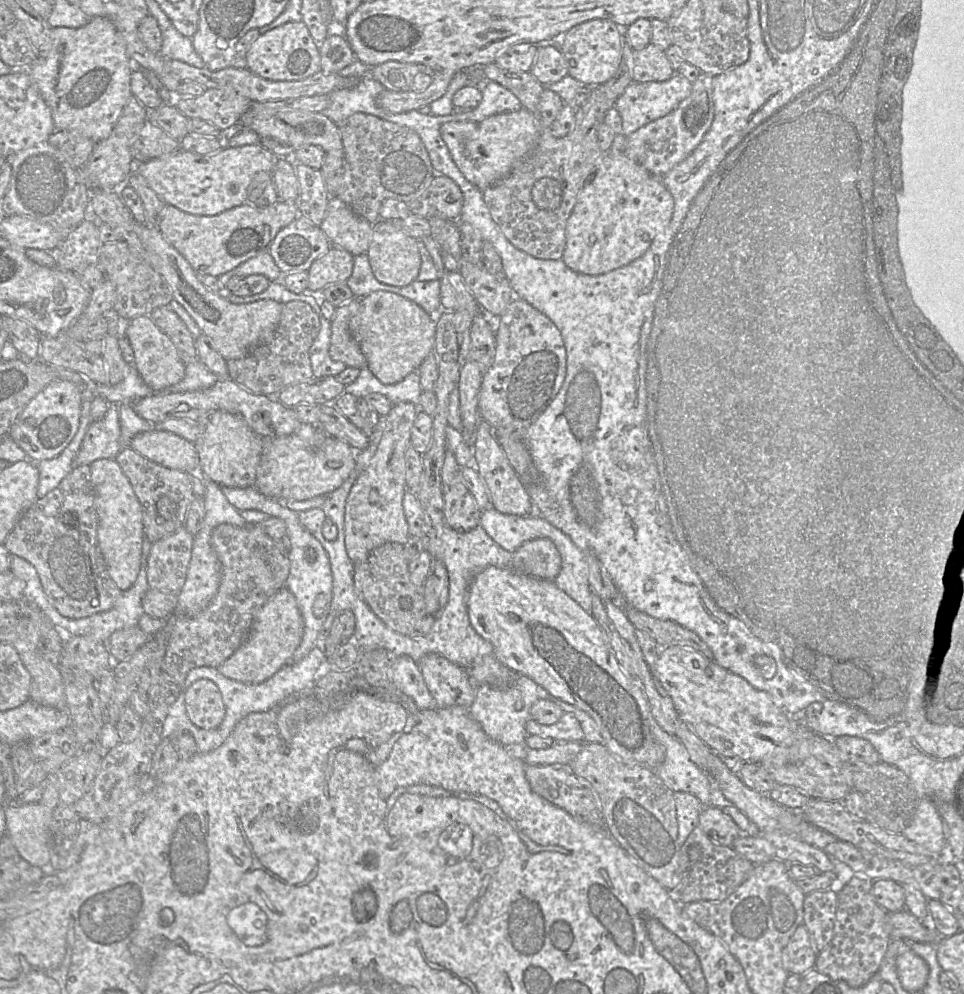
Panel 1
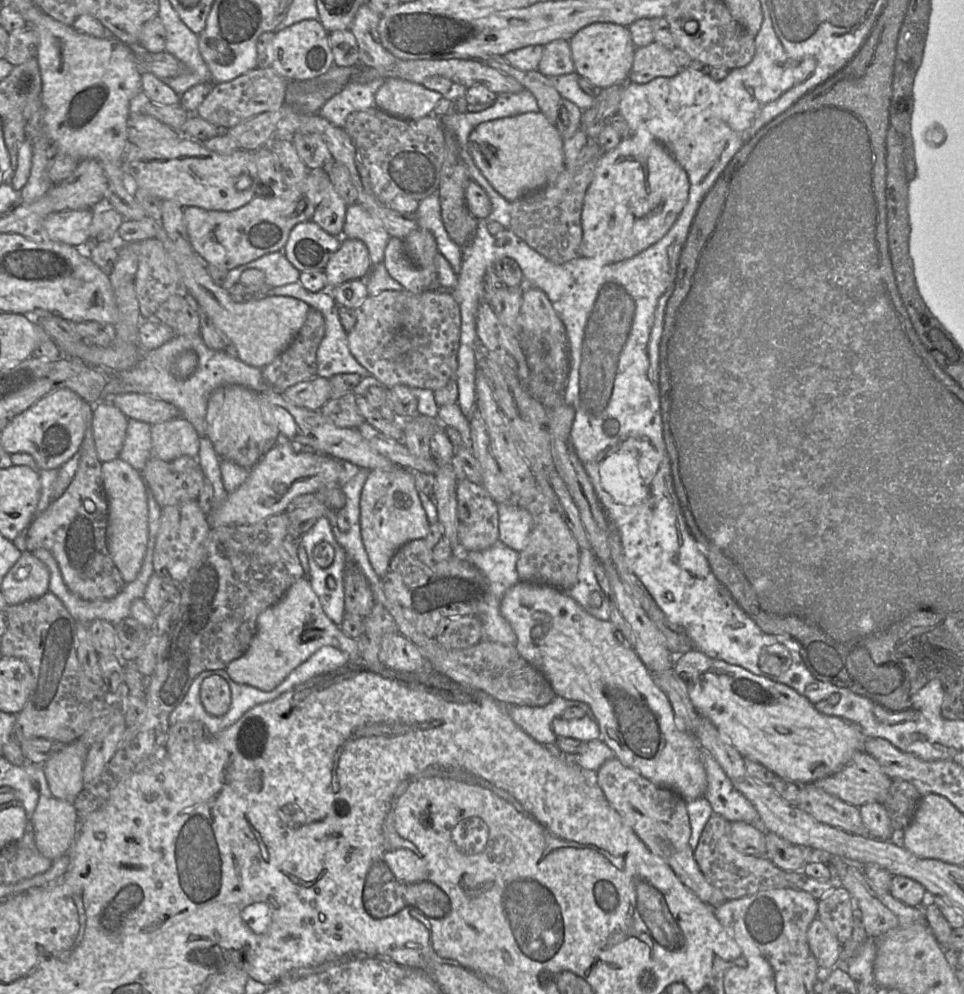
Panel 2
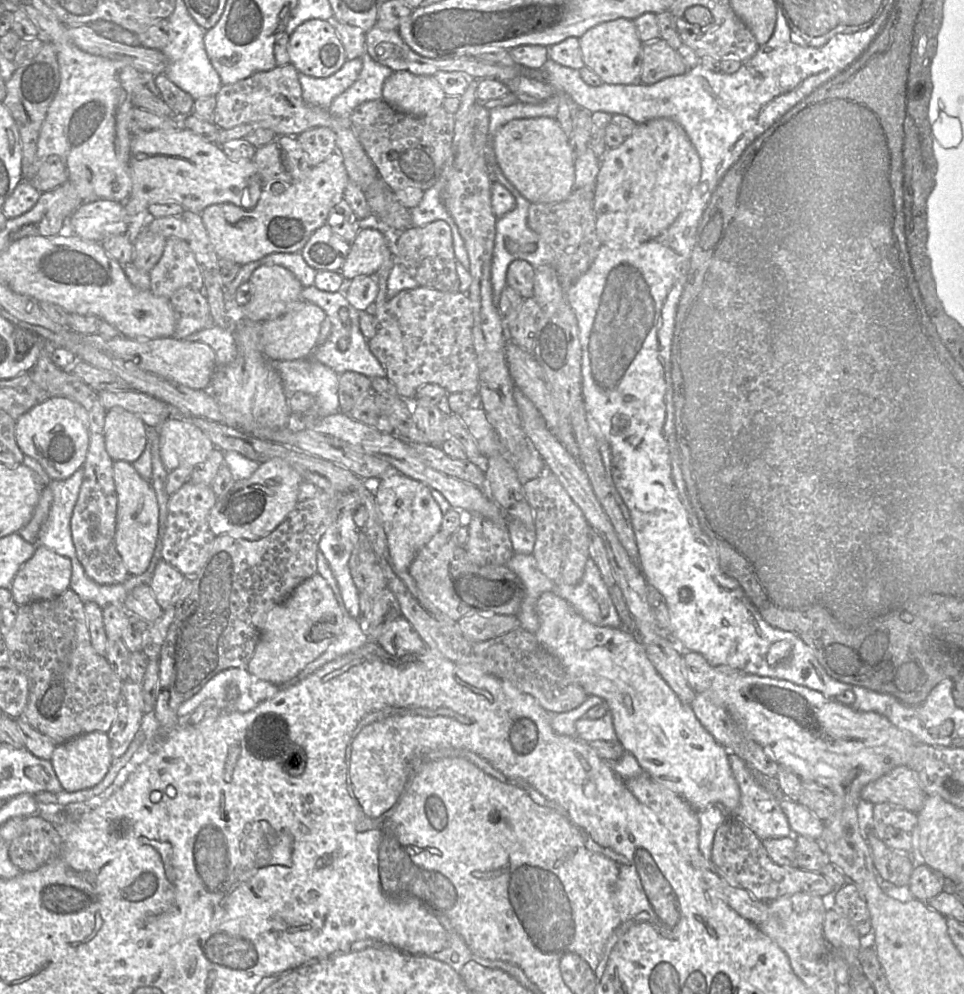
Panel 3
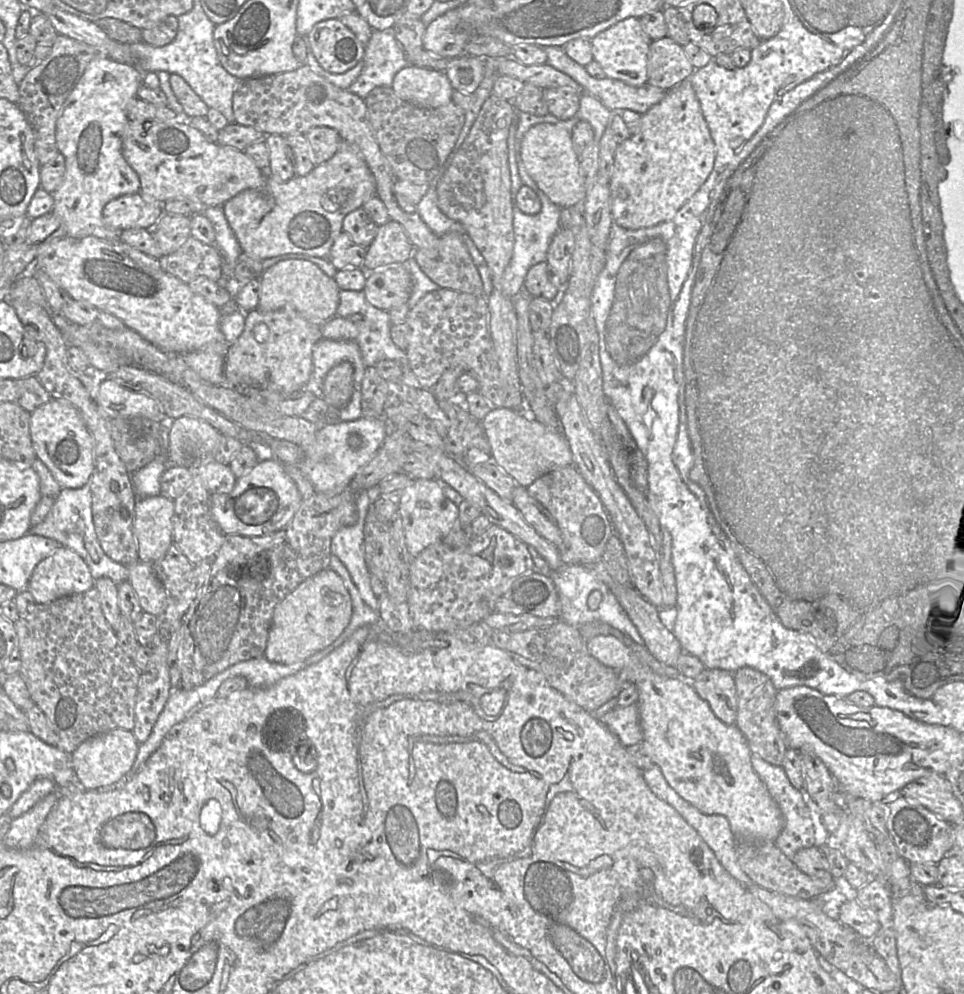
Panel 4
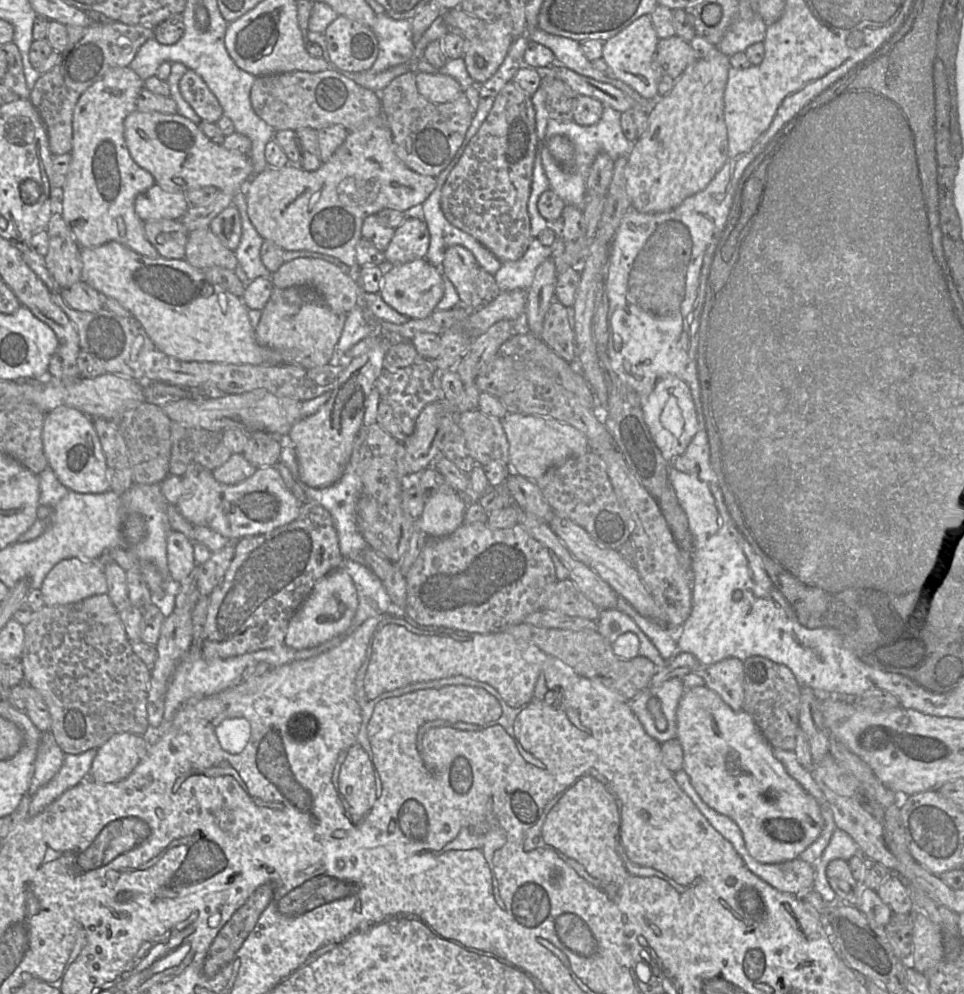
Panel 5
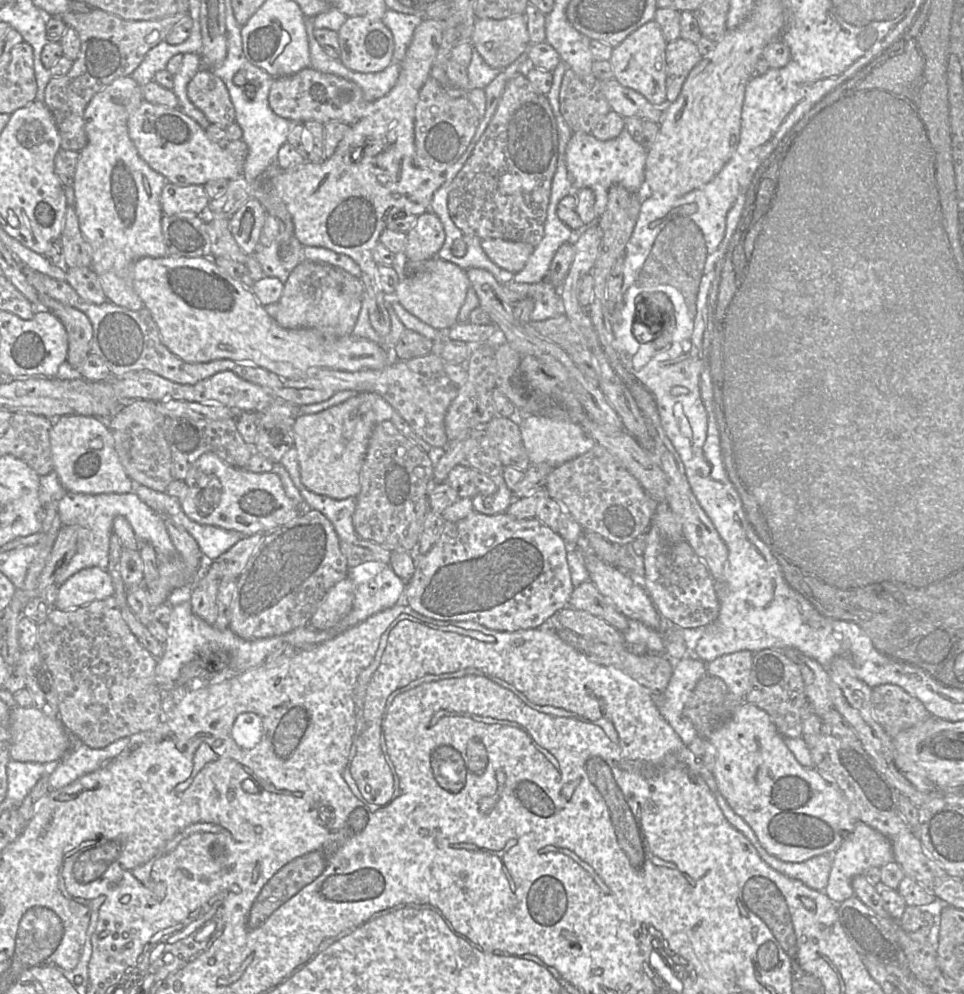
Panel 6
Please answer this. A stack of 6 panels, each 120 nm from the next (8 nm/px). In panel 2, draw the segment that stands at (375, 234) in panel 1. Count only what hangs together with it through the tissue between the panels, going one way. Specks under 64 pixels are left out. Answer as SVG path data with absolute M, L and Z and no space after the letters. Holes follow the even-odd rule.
M416 229L403 239L391 237L385 248L383 264L390 276L398 281L405 291L420 293L439 287L435 256L439 253L434 235L427 230Z

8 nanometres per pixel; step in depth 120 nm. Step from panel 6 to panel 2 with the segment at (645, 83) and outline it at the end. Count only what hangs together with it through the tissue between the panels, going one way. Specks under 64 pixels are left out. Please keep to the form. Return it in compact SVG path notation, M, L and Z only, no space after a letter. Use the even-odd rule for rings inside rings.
M611 22L592 23L569 40L575 71L598 88L627 83L633 66L635 45L629 28Z

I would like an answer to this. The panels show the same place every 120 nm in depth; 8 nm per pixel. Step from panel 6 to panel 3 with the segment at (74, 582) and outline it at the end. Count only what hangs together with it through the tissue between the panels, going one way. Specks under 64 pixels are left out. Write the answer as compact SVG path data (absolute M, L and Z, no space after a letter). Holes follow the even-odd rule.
M43 546L26 561L10 586L12 600L19 606L59 596L70 587L71 561Z

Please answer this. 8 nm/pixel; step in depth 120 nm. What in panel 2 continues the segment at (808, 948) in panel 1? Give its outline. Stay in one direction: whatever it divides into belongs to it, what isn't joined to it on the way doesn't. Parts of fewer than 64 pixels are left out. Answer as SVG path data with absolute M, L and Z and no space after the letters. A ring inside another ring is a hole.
M816 918L810 924L807 930L807 941L821 970L829 970L839 961L843 943L821 920Z

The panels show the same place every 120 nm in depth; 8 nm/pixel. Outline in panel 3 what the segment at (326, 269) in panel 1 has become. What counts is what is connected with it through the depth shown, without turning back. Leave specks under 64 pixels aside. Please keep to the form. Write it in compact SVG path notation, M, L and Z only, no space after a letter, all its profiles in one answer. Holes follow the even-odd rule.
M374 215L367 227L362 227L351 243L349 254L339 272L346 280L372 275L385 260L392 258L388 234Z

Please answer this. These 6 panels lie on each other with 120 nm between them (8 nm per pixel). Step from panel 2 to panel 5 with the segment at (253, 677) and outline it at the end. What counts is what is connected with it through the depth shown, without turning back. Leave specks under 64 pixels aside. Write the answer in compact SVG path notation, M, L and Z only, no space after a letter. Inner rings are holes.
M342 568L336 569L320 579L290 619L284 644L296 650L319 646L350 629L356 610L358 595L352 578Z

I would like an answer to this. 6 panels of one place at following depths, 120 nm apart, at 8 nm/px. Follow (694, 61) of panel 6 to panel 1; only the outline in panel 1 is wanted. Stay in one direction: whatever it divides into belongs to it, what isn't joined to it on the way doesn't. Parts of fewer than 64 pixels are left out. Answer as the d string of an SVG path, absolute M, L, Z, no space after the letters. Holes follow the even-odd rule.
M653 43L633 52L633 82L663 82L669 80L676 71L665 52Z

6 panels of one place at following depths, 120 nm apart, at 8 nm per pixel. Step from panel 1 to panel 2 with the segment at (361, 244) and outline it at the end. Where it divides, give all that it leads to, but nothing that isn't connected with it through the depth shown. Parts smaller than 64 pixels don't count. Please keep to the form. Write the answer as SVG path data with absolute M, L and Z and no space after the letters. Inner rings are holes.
M355 203L347 205L342 238L363 241L374 267L383 263L385 248L391 236L363 206Z

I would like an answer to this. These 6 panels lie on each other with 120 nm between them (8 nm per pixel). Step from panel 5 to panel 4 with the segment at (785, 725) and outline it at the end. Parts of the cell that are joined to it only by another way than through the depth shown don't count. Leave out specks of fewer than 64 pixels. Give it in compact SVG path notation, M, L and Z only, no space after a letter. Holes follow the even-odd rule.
M751 667L736 671L734 680L737 695L737 715L734 724L745 736L753 754L770 764L782 766L789 747L776 720L775 701L778 689L767 675Z

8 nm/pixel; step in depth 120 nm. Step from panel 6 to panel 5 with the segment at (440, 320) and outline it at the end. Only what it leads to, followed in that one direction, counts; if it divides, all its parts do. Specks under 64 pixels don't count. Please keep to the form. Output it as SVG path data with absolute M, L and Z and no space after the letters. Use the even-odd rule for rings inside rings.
M425 258L393 265L384 272L378 294L390 307L409 319L425 319L436 310L444 295L444 277L440 268Z

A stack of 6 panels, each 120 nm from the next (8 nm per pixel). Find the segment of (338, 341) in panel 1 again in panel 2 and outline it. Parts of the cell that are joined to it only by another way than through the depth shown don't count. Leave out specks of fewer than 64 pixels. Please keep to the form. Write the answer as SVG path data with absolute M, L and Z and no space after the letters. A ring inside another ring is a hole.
M428 289L420 293L408 291L384 291L378 295L368 296L358 307L354 308L356 324L348 332L348 346L355 359L378 379L386 388L405 385L411 388L424 388L436 391L455 380L458 368L458 352L461 337L461 311L453 296L453 290ZM397 328L406 328L413 335L413 346L402 356L391 355L387 344L391 333Z

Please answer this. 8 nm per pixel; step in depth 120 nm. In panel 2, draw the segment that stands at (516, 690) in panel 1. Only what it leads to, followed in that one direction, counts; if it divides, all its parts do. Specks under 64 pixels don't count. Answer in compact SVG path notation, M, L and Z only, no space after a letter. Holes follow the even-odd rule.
M556 695L549 704L541 707L508 705L508 713L515 724L538 743L555 745L557 736L552 730L552 722L561 718L563 711L570 706L580 706L580 702Z

